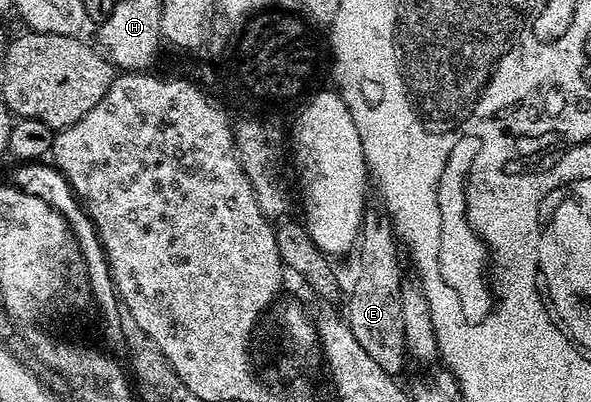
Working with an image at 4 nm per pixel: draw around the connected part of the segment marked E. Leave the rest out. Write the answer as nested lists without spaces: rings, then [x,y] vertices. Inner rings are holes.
[[[370,207],[361,226],[359,252],[361,248],[361,269],[349,296],[347,319],[351,334],[359,341],[359,346],[382,370],[400,374],[407,365],[405,339],[403,338],[403,306],[399,306],[401,293],[401,256],[399,241],[393,230],[393,221],[380,207]],[[397,248],[398,252],[397,253]],[[401,255],[401,256],[400,256]]]

